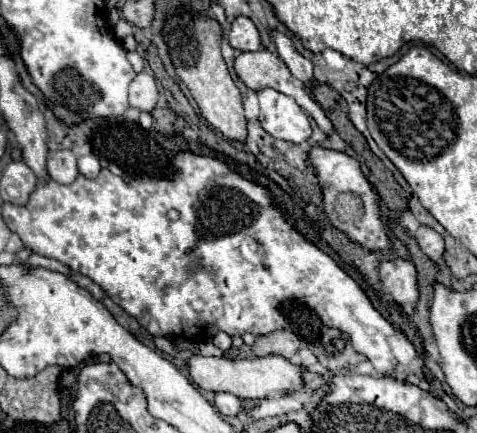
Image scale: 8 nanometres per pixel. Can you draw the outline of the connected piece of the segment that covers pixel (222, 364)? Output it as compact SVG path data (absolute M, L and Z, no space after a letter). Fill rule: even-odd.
M192 355L188 359L188 371L192 381L204 391L224 391L240 399L264 399L276 393L300 393L304 389L304 371L280 355L256 357L256 359L226 359Z

